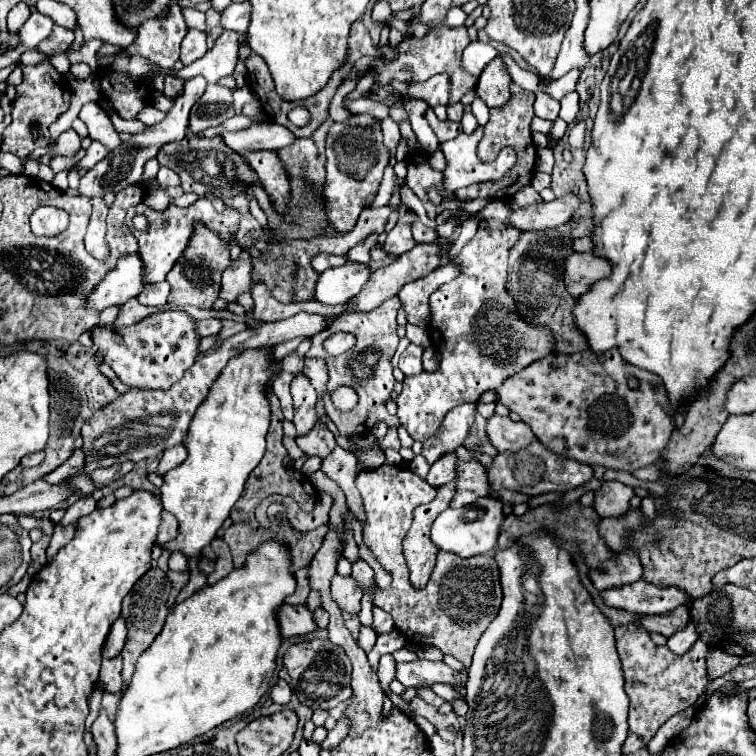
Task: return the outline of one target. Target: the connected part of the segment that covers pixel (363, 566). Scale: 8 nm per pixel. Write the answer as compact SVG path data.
M359 560L353 564L353 572L351 576L355 578L355 584L363 590L363 594L367 594L371 588L375 588L375 576L373 576L373 568L365 562Z

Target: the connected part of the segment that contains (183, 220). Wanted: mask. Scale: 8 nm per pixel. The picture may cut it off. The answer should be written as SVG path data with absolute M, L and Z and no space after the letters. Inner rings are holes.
M199 198L195 204L191 204L189 208L177 208L177 206L169 206L165 212L157 212L157 210L151 210L147 208L145 204L137 204L133 208L129 208L126 213L126 224L133 224L133 216L135 214L143 214L147 220L149 220L149 226L147 230L135 230L135 226L131 226L133 230L133 236L137 238L139 242L139 256L141 256L141 262L145 264L145 282L147 284L153 284L153 282L161 282L165 280L167 272L173 268L173 264L177 262L177 258L181 256L181 252L187 248L187 242L189 242L189 236L193 234L193 222L205 222L207 228L215 230L227 246L231 246L231 234L237 232L237 226L239 226L239 212L233 210L233 208L225 208L225 212L215 212L213 210L213 204L207 200L207 198ZM163 222L167 222L167 228L163 228Z

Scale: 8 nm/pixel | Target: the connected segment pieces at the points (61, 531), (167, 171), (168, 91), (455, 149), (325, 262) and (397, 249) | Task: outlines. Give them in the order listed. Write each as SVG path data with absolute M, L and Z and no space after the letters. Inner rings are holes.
M77 521L67 526L56 525L47 548L47 559L50 562L59 550L68 544L77 531Z
M166 166L160 167L156 179L160 184L163 184L165 186L180 185L180 178L178 174L174 170L171 170L171 168L167 168Z
M167 76L167 78L165 78L163 94L165 94L169 100L175 100L181 90L183 90L183 80L179 80L179 78L175 78L175 76Z
M477 128L473 134L459 134L457 138L443 142L439 148L447 160L443 170L447 192L455 192L457 188L471 186L477 182L499 180L505 172L509 172L515 164L515 152L511 148L503 148L497 160L485 164L477 158L477 144L483 136L483 128Z
M317 254L315 258L311 258L311 266L313 270L327 270L333 266L341 266L345 260L341 256L333 256L333 254Z
M413 210L405 212L399 220L397 220L397 226L387 234L387 240L385 240L385 252L387 254L397 254L401 256L401 252L409 250L411 246L415 246L415 240L411 236L411 224L413 224Z

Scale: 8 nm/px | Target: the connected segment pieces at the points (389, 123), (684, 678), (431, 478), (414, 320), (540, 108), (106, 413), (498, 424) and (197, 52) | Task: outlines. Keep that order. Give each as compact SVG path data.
M383 118L381 128L383 128L383 136L385 136L385 146L387 148L397 148L397 144L399 144L399 126L391 118Z
M627 624L617 626L615 646L623 668L625 692L629 696L629 736L623 744L623 754L629 754L645 748L665 720L693 706L703 694L703 688L709 682L705 672L707 644L697 640L687 654L677 656L667 646L653 644L651 636L637 624Z
M453 452L441 456L441 460L437 460L437 462L431 464L429 474L427 474L425 480L427 480L433 488L439 488L439 486L447 484L447 482L453 480L453 476L455 476L455 462L457 462L457 458L455 458Z
M449 262L447 266L435 268L425 278L419 278L419 280L413 280L413 282L405 284L405 288L401 288L401 292L397 296L399 296L401 304L403 304L407 322L409 324L415 324L419 328L427 328L429 318L431 318L431 312L429 312L429 296L441 284L453 280L457 274L459 274L459 268L453 262Z
M537 92L537 100L535 100L535 116L543 118L543 120L555 120L559 114L559 102L555 98L549 98L543 92Z
M299 312L299 314L285 318L285 320L279 320L279 322L259 324L255 328L247 328L247 330L223 340L215 350L199 356L195 360L193 368L187 368L185 376L177 384L173 384L171 388L167 388L167 390L131 388L127 394L119 396L111 404L97 410L83 424L83 432L81 432L83 452L85 452L83 472L89 474L97 468L123 464L127 460L139 462L145 458L159 456L161 452L165 452L165 448L181 444L187 436L193 412L205 400L209 386L221 374L221 368L225 368L225 364L231 356L237 356L245 348L263 348L265 344L277 346L277 344L293 340L293 338L311 338L311 336L319 334L321 330L325 330L327 326L329 324L327 324L325 316L307 314L307 312Z
M493 414L487 420L485 430L487 430L489 442L499 452L505 452L505 450L517 452L535 438L531 428L525 422L513 422L509 416L497 416L497 414Z
M189 30L187 32L187 36L183 38L183 44L181 44L181 58L179 58L185 66L189 66L197 58L205 56L205 52L207 52L205 38L207 36L203 32L199 32L199 30Z

